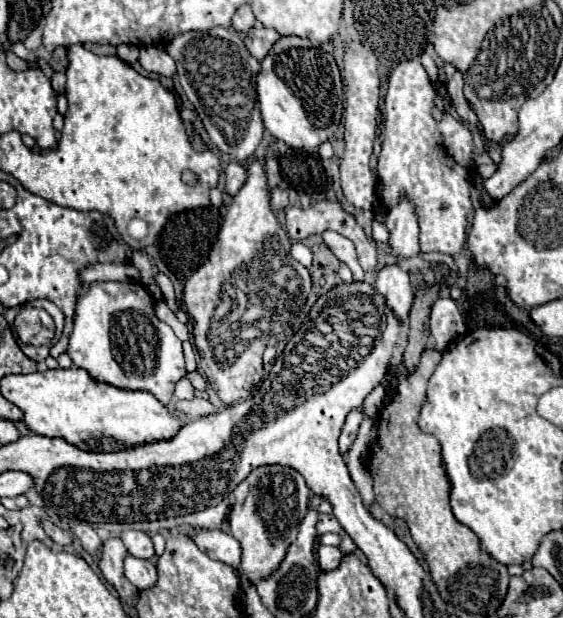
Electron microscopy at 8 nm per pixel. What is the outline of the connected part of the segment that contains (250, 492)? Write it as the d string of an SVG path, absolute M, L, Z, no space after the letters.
M263 465L253 469L233 493L235 505L229 513L229 529L243 547L239 575L251 585L257 585L257 581L271 577L285 559L285 553L295 541L299 525L307 513L307 499L311 491L307 489L301 473L295 469L283 465Z

